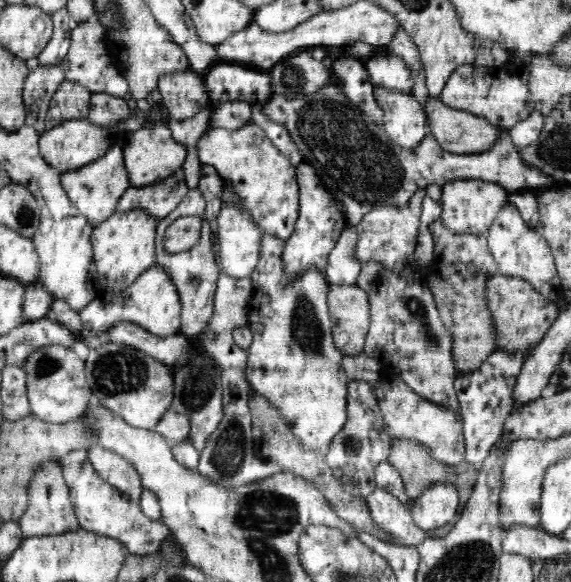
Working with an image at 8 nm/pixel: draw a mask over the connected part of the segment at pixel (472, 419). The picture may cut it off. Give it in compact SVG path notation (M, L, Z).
M500 349L491 353L479 369L458 374L454 387L461 405L460 419L465 439L465 461L480 468L490 451L502 439L503 425L506 418L516 408L517 376L522 371L530 349Z

